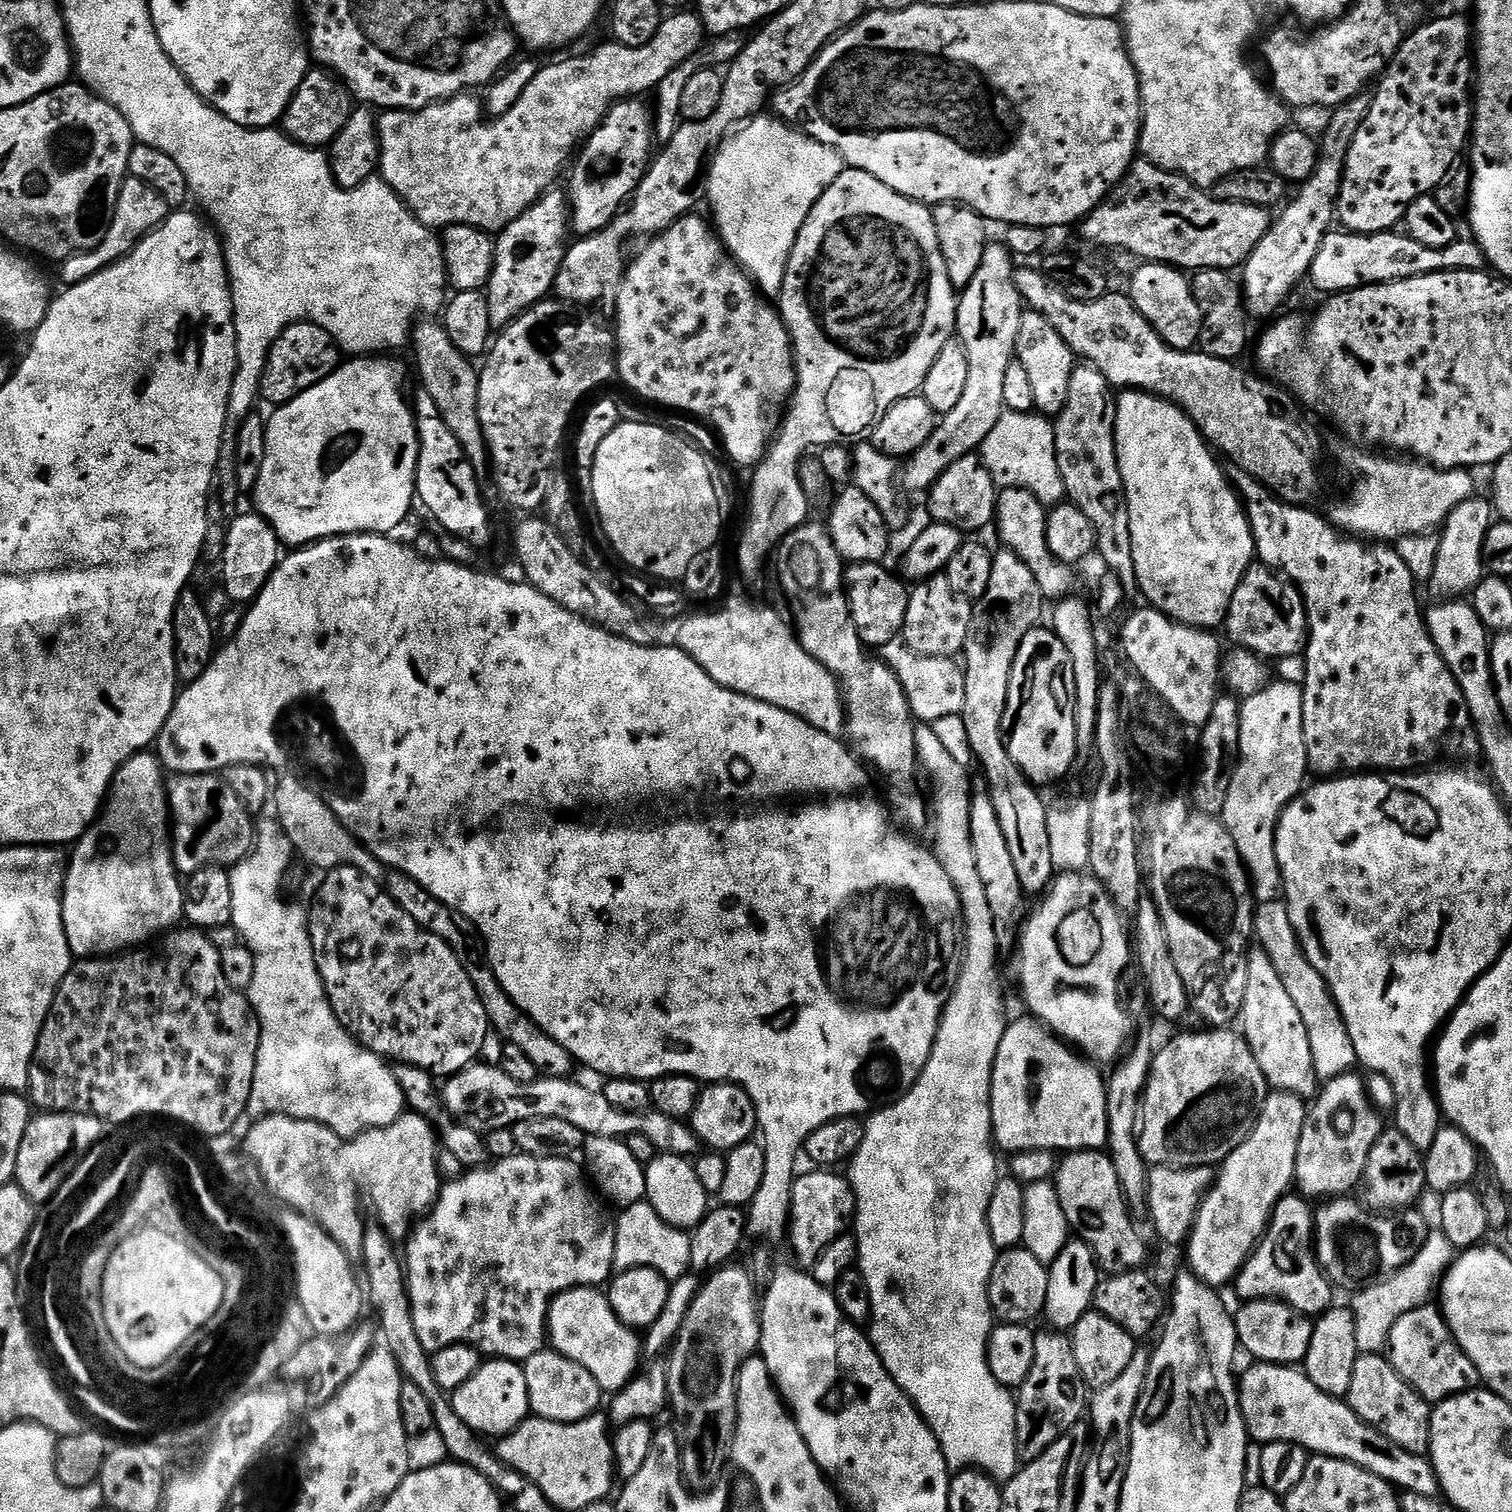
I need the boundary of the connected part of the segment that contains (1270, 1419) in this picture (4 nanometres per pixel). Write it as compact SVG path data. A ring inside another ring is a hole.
M1259 1362L1251 1365L1238 1380L1238 1391L1240 1393L1240 1409L1242 1418L1248 1427L1249 1437L1255 1443L1263 1446L1270 1442L1294 1442L1302 1446L1309 1454L1318 1456L1333 1456L1346 1462L1354 1462L1354 1466L1362 1466L1362 1470L1370 1470L1370 1474L1378 1474L1385 1482L1401 1493L1413 1492L1419 1496L1430 1496L1433 1498L1441 1495L1440 1483L1436 1477L1436 1471L1428 1456L1410 1454L1410 1450L1402 1450L1398 1442L1390 1442L1374 1426L1362 1422L1358 1414L1343 1399L1322 1394L1314 1382L1299 1367L1287 1364L1261 1364Z

